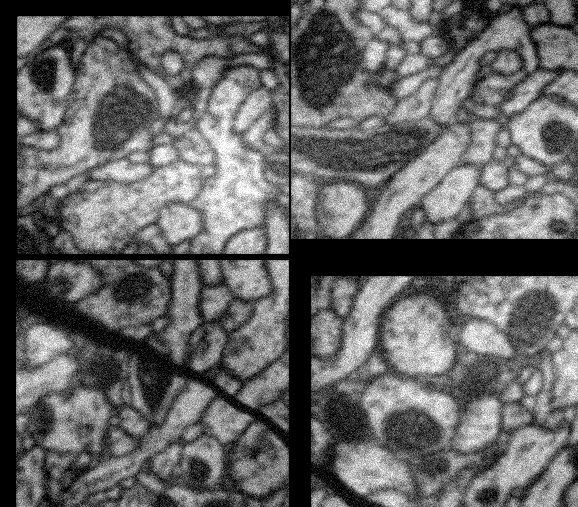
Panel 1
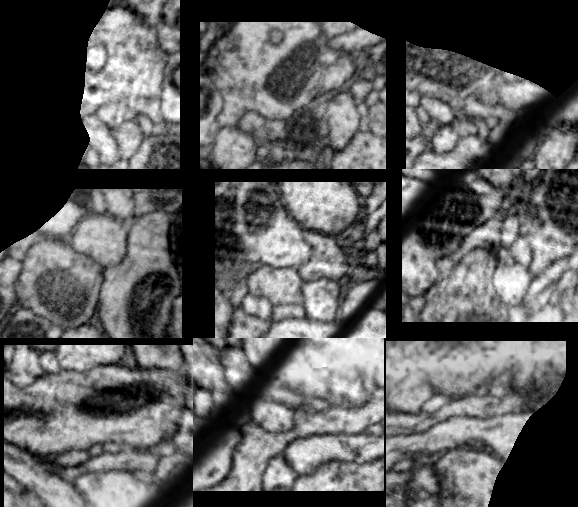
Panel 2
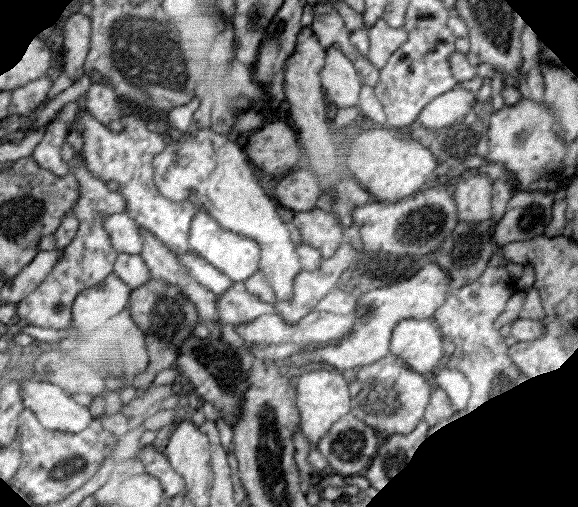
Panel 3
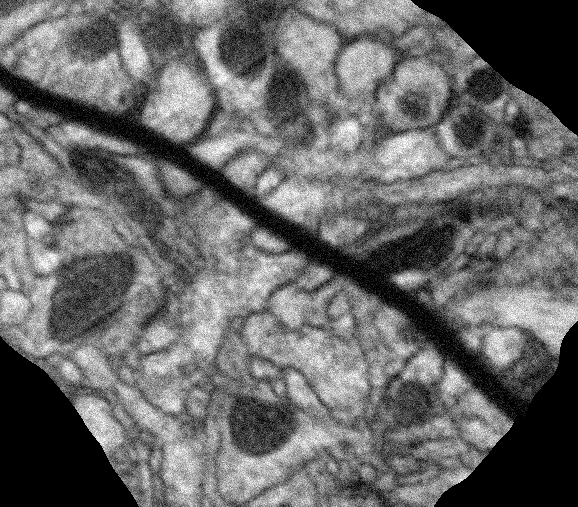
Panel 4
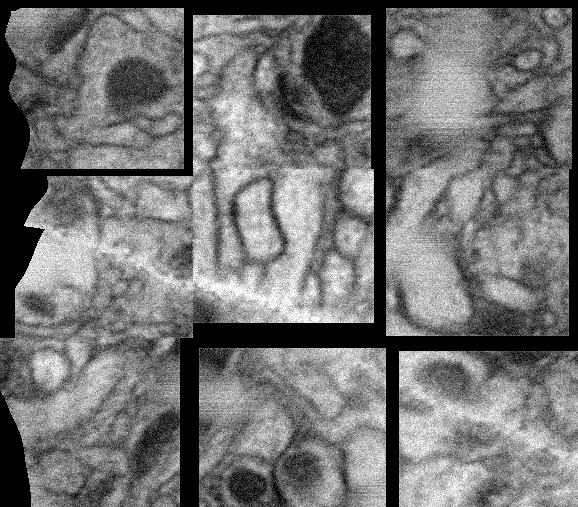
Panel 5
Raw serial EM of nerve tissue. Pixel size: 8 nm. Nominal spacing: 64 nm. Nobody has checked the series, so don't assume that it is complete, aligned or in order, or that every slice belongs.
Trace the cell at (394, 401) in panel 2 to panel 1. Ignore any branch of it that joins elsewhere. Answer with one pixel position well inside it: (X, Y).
(251, 111)

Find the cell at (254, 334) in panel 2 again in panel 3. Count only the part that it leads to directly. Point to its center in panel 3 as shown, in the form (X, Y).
(311, 288)

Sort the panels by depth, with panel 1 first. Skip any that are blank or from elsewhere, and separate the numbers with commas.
1, 4, 5, 3, 2

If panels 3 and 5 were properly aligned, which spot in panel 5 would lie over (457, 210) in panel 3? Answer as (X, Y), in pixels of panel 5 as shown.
(474, 394)

